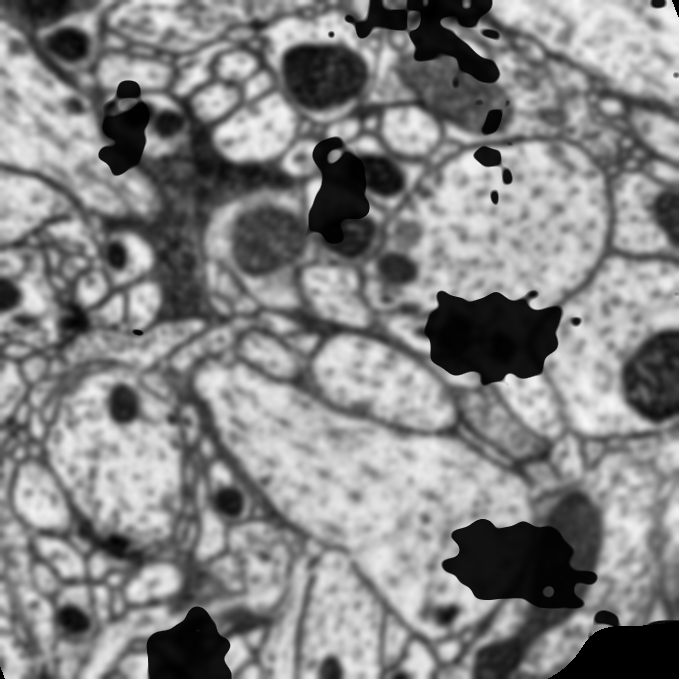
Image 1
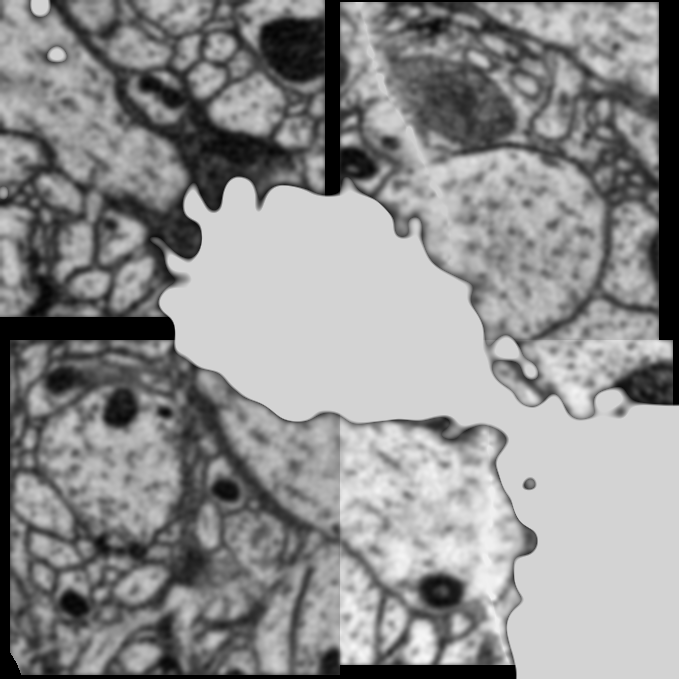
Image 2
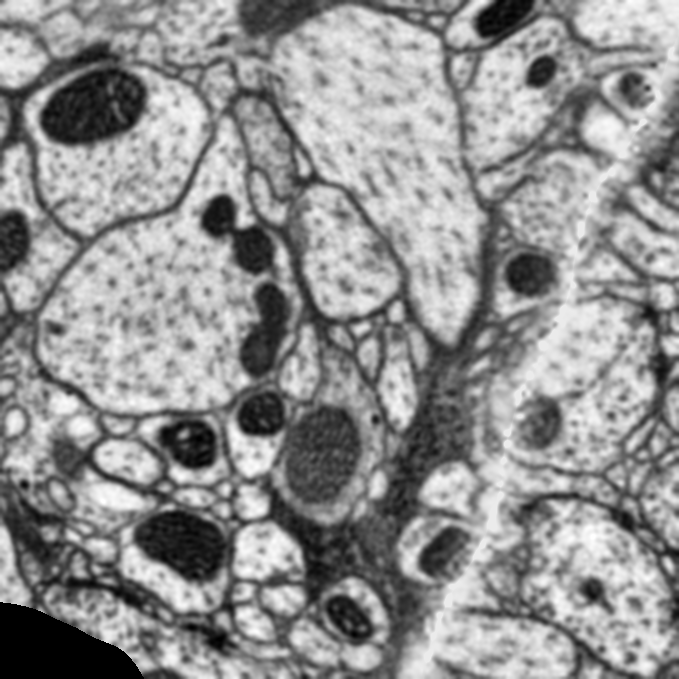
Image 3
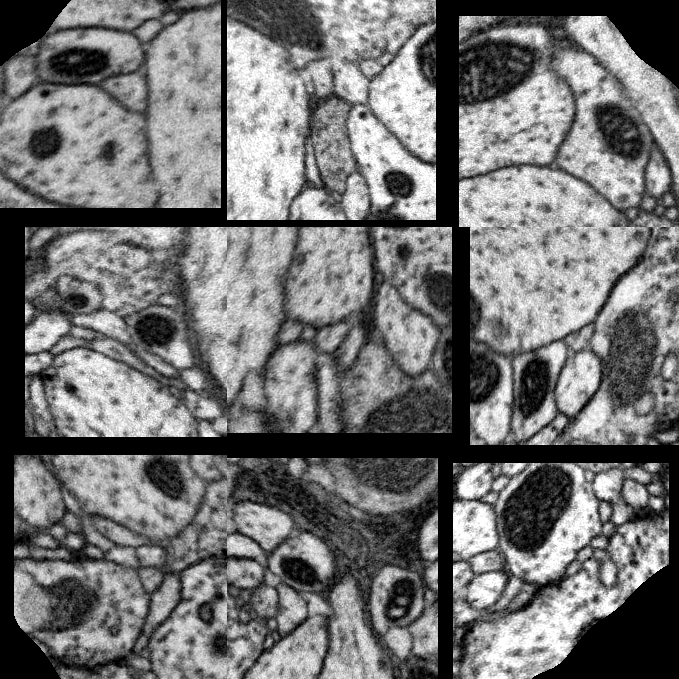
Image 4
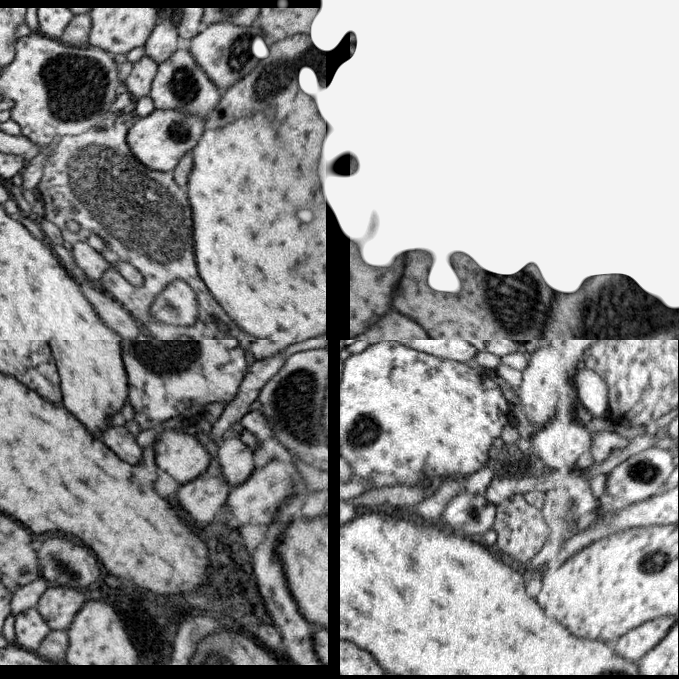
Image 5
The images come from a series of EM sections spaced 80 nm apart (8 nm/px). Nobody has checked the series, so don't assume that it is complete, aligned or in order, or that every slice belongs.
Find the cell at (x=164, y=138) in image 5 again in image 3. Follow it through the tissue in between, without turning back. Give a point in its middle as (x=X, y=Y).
(x=121, y=459)

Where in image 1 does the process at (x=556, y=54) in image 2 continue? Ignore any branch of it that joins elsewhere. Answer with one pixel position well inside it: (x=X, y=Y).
(x=569, y=79)

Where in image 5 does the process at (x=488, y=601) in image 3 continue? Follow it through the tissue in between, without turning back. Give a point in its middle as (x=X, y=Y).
(x=119, y=441)

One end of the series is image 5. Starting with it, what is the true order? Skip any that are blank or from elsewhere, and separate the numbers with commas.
5, 2, 1, 4, 3

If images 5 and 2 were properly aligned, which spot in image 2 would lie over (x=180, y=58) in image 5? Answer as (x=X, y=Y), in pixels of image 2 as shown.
(x=319, y=147)

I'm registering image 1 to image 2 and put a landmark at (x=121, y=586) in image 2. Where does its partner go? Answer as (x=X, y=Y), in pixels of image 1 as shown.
(x=122, y=594)

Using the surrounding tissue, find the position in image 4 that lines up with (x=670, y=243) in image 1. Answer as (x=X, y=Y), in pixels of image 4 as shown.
(x=583, y=114)

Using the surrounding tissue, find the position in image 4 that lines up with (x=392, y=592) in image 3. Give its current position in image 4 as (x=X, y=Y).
(x=358, y=591)

